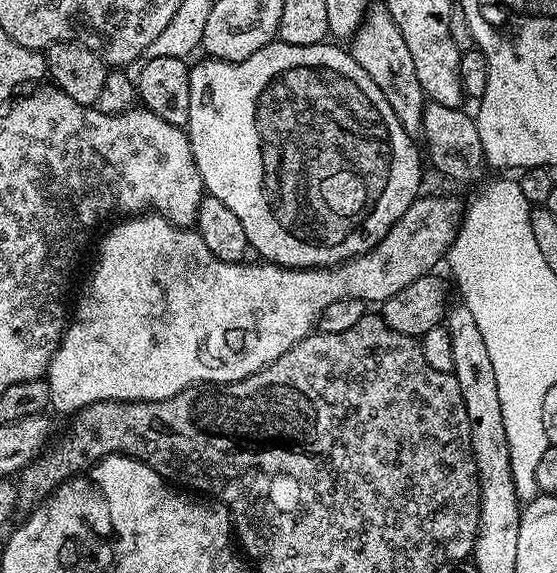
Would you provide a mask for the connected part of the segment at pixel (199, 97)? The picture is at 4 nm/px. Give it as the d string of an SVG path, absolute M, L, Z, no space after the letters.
M276 40L240 62L203 60L207 62L194 63L191 66L189 120L185 129L187 139L191 141L193 160L203 181L203 189L210 197L221 200L221 204L225 204L225 208L230 208L237 220L241 220L247 244L257 248L263 260L284 268L310 270L320 266L337 266L340 262L347 262L350 258L369 252L386 236L389 228L393 228L393 224L401 220L409 204L413 204L421 194L419 184L423 176L423 166L419 163L421 150L416 139L410 138L405 128L401 128L401 120L393 116L389 100L385 100L381 88L373 84L369 72L365 72L365 68L357 64L355 57L339 46L342 45L322 42L312 46L298 46Z

